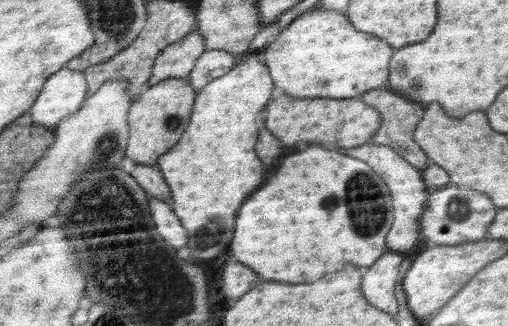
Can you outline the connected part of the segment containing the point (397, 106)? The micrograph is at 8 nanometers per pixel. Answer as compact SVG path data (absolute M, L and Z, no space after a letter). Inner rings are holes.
M380 87L373 91L368 91L364 95L359 96L366 104L372 108L377 109L381 113L382 124L378 128L376 134L369 140L373 145L384 145L393 148L395 153L398 153L406 162L409 162L417 169L425 169L430 160L427 154L418 146L418 143L413 139L413 132L415 131L417 123L425 113L425 104L415 103L402 97L400 94L389 90L386 87Z

